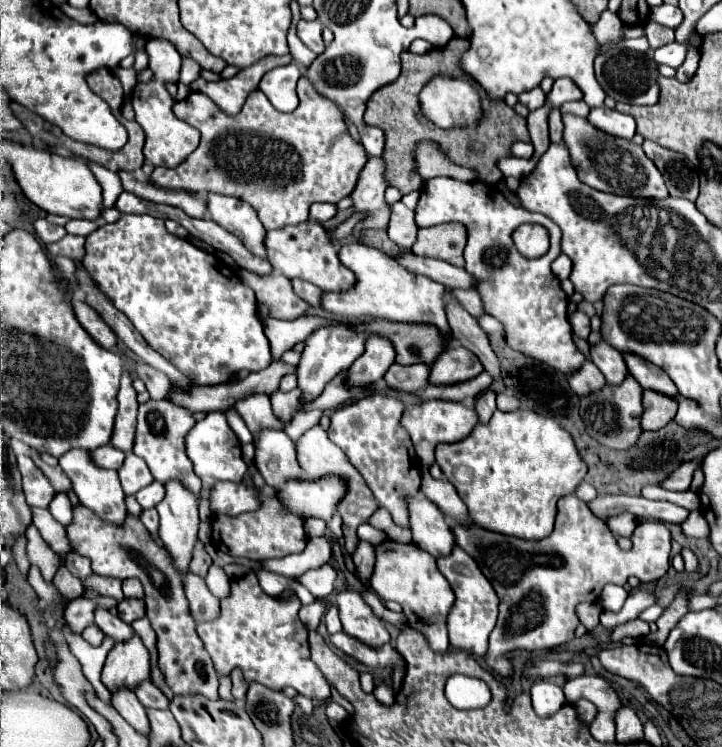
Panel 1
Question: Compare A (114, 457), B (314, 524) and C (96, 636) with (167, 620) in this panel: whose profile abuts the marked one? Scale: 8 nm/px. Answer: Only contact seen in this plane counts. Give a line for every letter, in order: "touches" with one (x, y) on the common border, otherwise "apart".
A: apart
B: apart
C: apart

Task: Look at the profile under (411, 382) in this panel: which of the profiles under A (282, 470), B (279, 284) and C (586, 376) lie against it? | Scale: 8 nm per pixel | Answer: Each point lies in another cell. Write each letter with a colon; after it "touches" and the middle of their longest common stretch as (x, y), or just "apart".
A: apart
B: apart
C: apart

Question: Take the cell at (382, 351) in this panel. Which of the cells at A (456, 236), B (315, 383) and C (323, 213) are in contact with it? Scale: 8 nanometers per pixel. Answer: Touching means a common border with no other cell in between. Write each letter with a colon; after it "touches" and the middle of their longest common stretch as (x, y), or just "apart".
A: apart
B: touches (362, 353)
C: apart

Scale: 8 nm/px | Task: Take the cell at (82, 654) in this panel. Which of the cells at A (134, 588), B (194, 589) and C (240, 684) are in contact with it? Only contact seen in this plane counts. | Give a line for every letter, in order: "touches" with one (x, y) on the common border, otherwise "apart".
A: apart
B: apart
C: apart

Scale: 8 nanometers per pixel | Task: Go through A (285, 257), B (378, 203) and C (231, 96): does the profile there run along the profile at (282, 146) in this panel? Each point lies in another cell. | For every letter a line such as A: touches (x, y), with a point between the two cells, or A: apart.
A: touches (288, 225)
B: touches (358, 176)
C: touches (219, 105)

